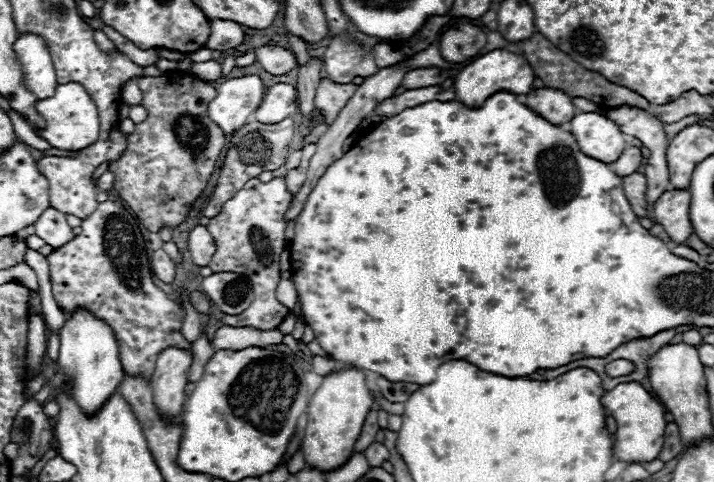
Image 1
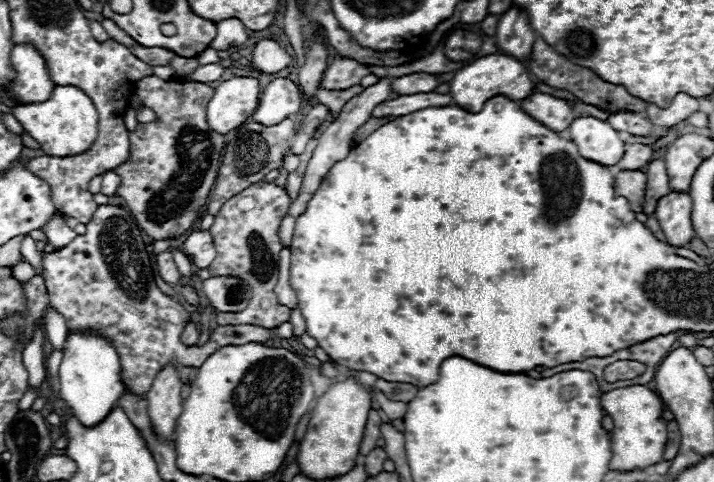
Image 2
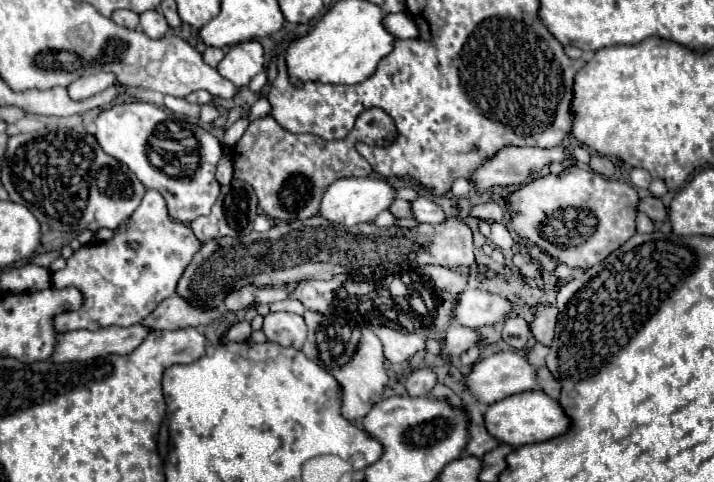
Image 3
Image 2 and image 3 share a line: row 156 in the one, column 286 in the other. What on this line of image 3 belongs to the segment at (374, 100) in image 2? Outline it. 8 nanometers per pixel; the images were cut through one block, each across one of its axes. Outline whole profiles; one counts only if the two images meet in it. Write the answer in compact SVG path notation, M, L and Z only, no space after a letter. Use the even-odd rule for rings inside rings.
M272 312L264 316L262 332L268 340L284 342L284 346L296 346L302 348L306 340L306 324L304 318L290 312Z

